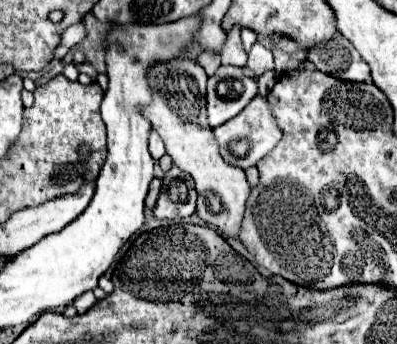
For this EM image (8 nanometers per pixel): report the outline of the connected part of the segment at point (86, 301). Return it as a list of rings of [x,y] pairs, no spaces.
[[[87,292],[87,294],[81,294],[81,296],[73,302],[73,306],[77,308],[79,314],[83,314],[83,312],[87,312],[95,302],[97,302],[97,298],[93,296],[93,292]]]

